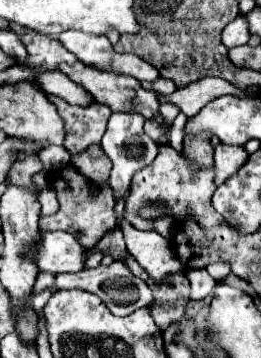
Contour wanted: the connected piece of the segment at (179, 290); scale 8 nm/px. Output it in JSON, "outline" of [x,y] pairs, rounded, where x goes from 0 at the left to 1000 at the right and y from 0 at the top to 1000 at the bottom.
{"outline":[[[506,712],[467,723],[467,735],[506,757],[506,768],[536,774],[544,785],[567,791],[582,813],[598,813],[575,846],[575,874],[590,902],[613,913],[613,925],[636,925],[659,902],[697,891],[697,880],[713,874],[713,852],[728,841],[720,835],[728,791],[705,763],[659,763],[636,768],[621,785],[598,785],[559,763],[559,751],[529,740],[529,729]]]}

